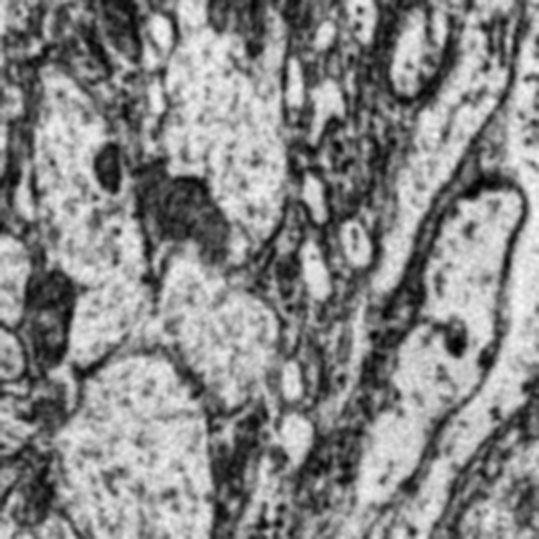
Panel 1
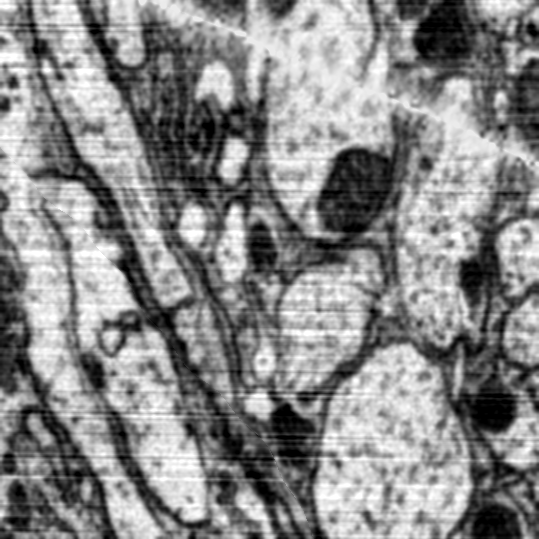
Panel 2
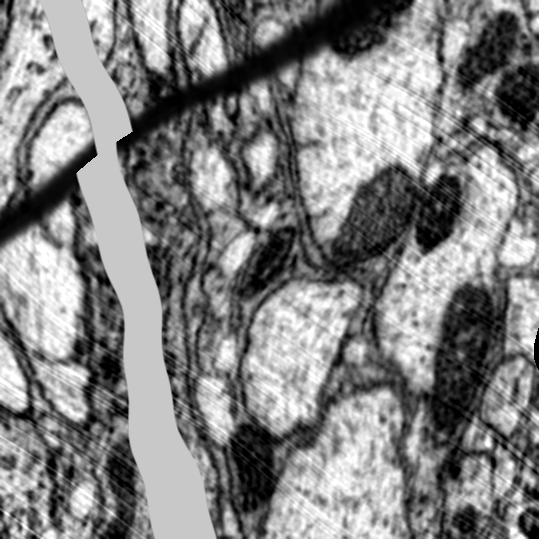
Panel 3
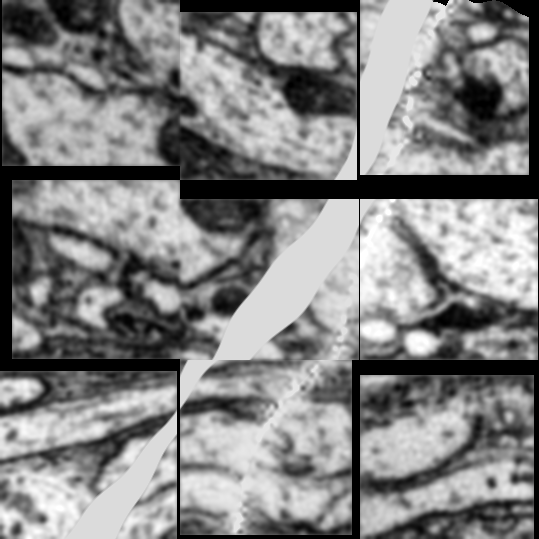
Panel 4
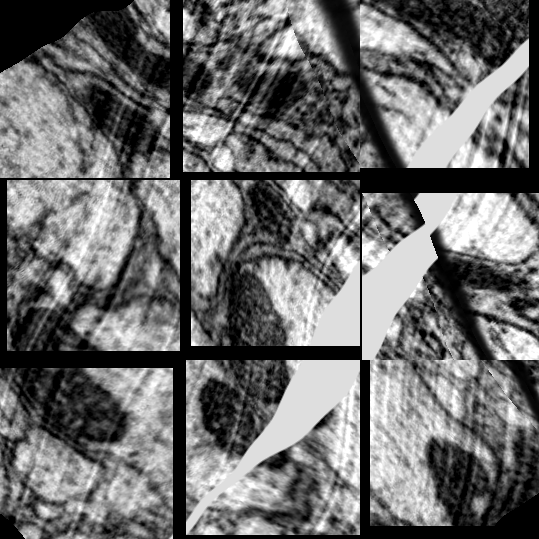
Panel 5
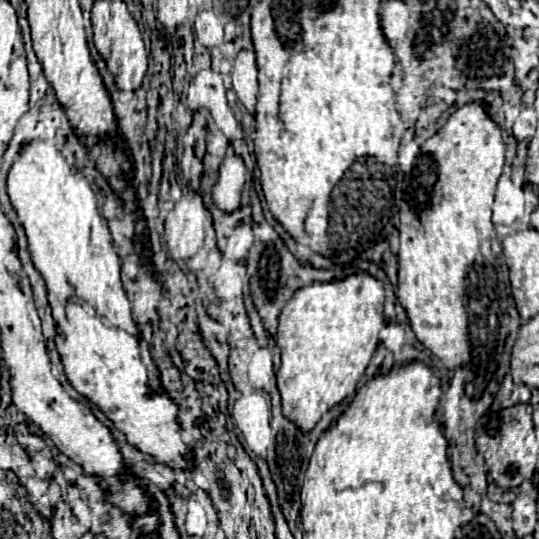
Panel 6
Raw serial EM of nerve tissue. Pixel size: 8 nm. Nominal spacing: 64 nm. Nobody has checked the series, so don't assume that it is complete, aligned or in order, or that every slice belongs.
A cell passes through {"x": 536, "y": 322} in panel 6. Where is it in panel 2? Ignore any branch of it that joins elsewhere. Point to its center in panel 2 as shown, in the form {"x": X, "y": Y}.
{"x": 532, "y": 332}

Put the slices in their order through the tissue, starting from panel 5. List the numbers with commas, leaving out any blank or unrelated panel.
5, 3, 6, 1, 4, 2

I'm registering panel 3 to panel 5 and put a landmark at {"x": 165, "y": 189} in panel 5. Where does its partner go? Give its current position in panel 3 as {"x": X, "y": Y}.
{"x": 291, "y": 400}

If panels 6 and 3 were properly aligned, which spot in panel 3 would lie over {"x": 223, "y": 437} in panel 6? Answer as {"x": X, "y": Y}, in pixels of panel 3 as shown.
{"x": 182, "y": 412}

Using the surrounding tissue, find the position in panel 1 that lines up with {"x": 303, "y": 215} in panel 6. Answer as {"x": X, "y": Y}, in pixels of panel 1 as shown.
{"x": 252, "y": 230}

